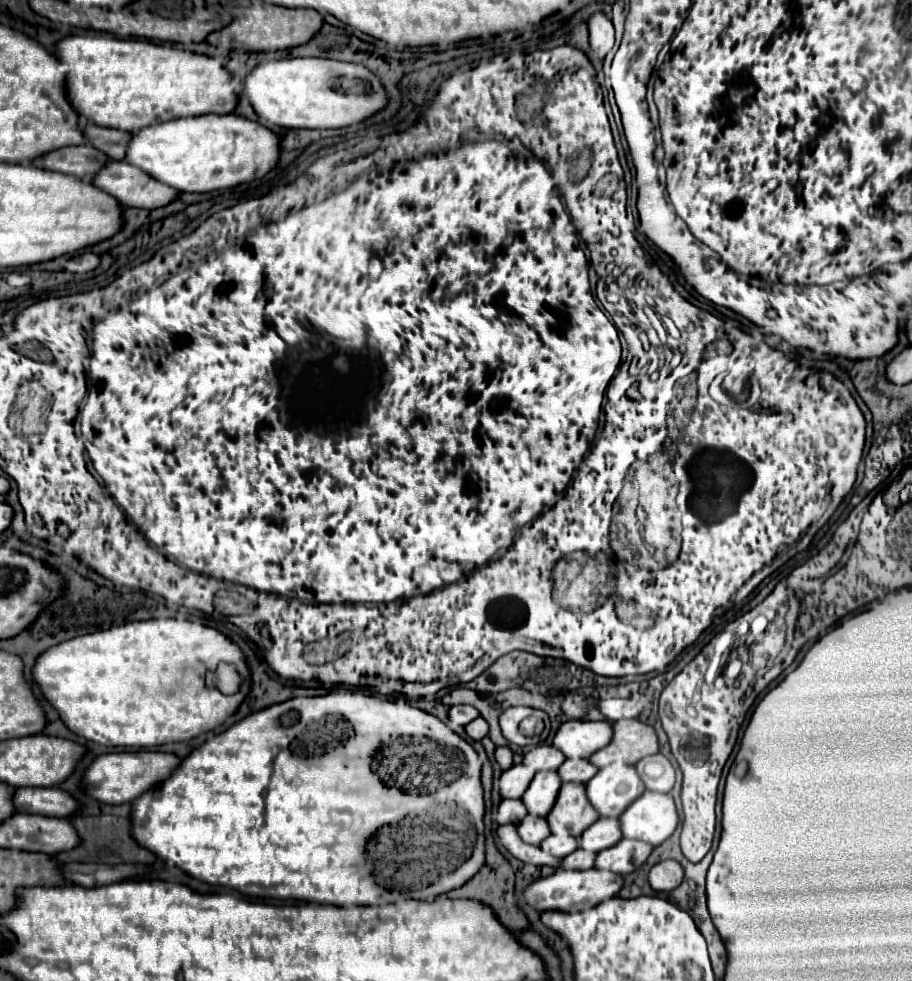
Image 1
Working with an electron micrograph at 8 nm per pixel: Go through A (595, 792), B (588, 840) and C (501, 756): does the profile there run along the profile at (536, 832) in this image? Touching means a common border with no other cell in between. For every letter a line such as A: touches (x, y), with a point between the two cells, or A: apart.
A: apart
B: apart
C: apart

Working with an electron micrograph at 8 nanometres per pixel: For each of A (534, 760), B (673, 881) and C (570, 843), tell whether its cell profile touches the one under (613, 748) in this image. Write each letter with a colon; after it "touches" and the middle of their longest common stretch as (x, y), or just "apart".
A: apart
B: apart
C: apart

